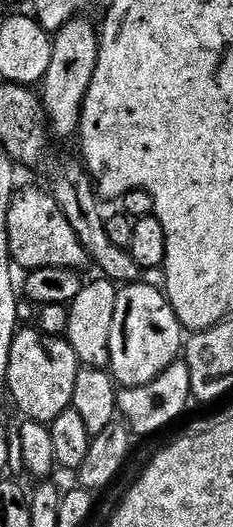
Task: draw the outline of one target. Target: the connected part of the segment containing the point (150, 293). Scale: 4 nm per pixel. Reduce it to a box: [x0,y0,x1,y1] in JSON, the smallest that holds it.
[108,283,184,389]

